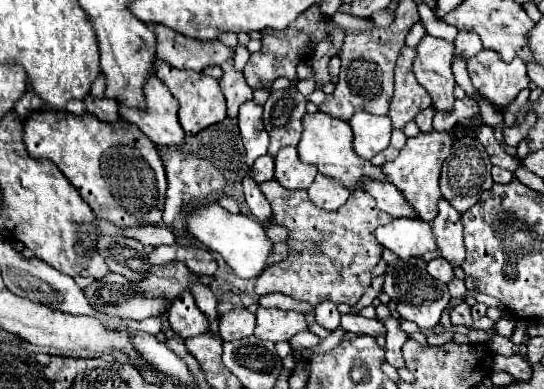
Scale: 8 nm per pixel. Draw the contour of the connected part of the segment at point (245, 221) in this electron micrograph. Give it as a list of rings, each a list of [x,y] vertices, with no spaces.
[[[218,202],[200,206],[192,210],[188,218],[188,230],[194,234],[202,244],[218,252],[226,264],[240,276],[240,278],[256,278],[264,272],[268,258],[274,252],[274,242],[266,234],[266,226],[250,216],[244,214],[230,214]]]

